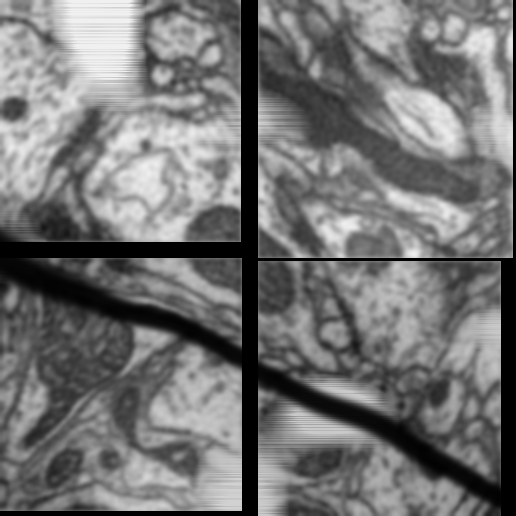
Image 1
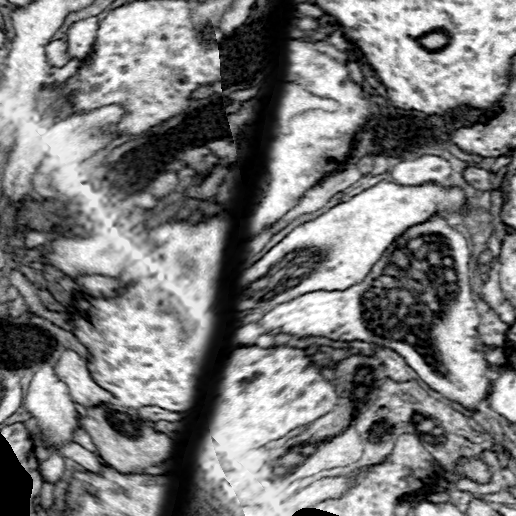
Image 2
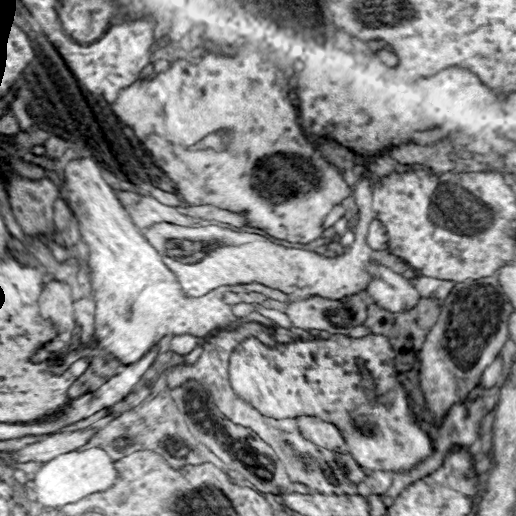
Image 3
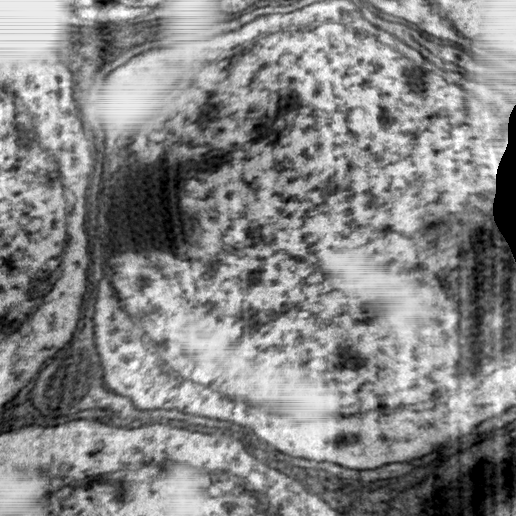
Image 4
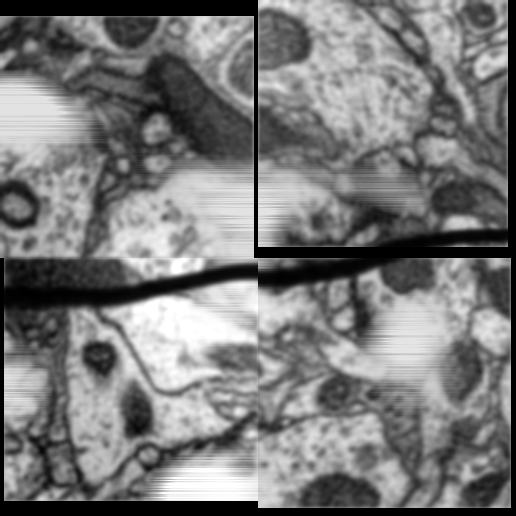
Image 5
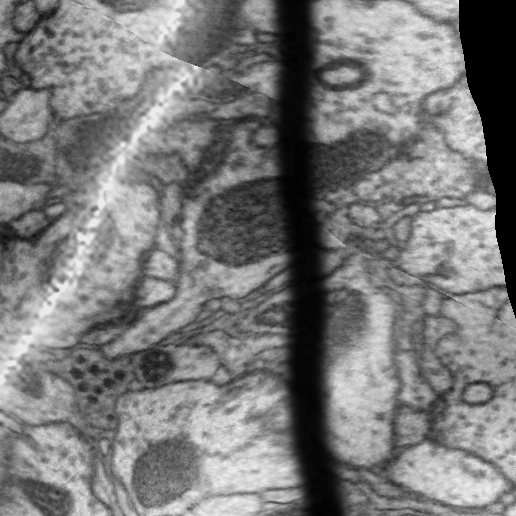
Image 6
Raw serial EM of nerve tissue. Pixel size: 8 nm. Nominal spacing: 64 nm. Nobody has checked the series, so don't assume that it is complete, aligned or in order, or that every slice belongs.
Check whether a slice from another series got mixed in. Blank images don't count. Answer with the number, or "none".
4

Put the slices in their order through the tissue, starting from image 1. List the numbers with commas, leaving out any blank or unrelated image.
1, 2, 6, 5, 3

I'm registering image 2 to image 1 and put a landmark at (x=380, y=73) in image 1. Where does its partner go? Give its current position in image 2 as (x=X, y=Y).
(x=144, y=88)

